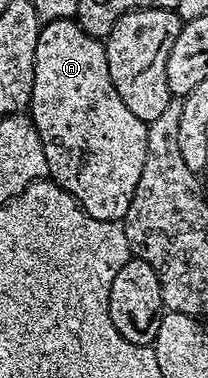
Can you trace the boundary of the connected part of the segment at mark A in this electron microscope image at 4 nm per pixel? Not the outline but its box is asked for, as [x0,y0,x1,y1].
[28,19,147,221]

